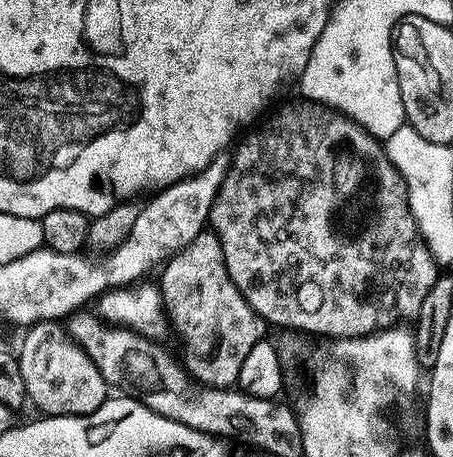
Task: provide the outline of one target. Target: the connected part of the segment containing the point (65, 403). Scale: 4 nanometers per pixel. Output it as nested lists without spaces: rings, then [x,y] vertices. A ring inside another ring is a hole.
[[[38,321],[24,332],[27,334],[17,348],[27,401],[35,404],[40,414],[49,417],[86,417],[107,401],[108,383],[87,353],[69,340],[62,328],[55,328],[59,328],[56,322]]]

